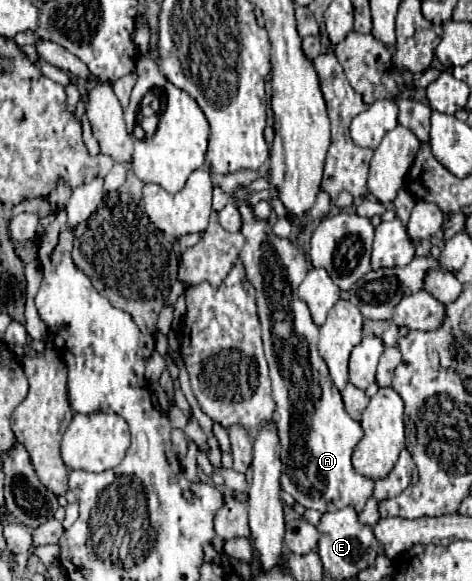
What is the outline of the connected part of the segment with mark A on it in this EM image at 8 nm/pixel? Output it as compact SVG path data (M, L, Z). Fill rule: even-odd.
M239 186L231 198L243 220L241 234L245 236L245 246L241 248L239 262L245 268L247 282L255 288L265 358L271 370L273 400L277 404L277 434L283 462L281 488L305 508L333 512L351 504L361 512L373 494L375 482L353 470L351 454L363 438L363 428L343 408L341 394L333 386L327 364L317 350L319 326L297 294L297 286L305 278L309 264L295 240L277 238L269 222L253 214L247 186Z

